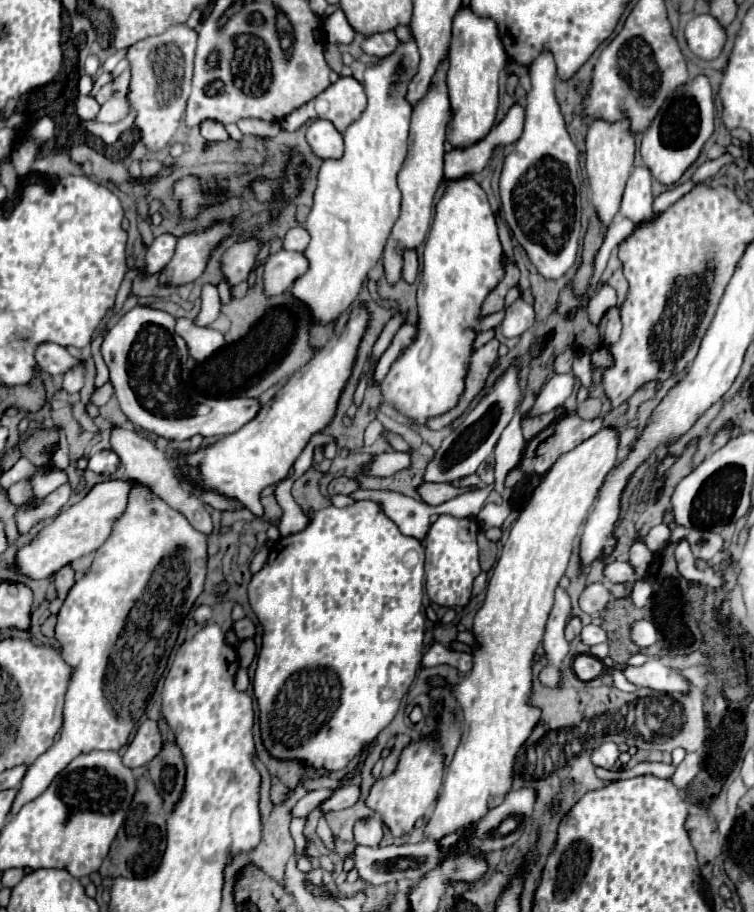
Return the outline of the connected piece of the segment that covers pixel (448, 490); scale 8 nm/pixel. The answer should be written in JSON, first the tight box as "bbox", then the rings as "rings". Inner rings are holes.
{"bbox":[419,482,477,506],"rings":[[[443,482],[443,484],[423,484],[421,488],[419,488],[419,494],[421,494],[421,498],[427,502],[427,504],[431,504],[431,506],[439,506],[439,504],[443,504],[443,502],[447,502],[447,500],[451,500],[451,498],[455,498],[455,496],[459,496],[459,494],[463,494],[463,492],[467,492],[467,490],[477,490],[475,486],[469,486],[469,488],[459,488],[459,486],[455,486],[455,484],[449,484],[449,482]]]}

